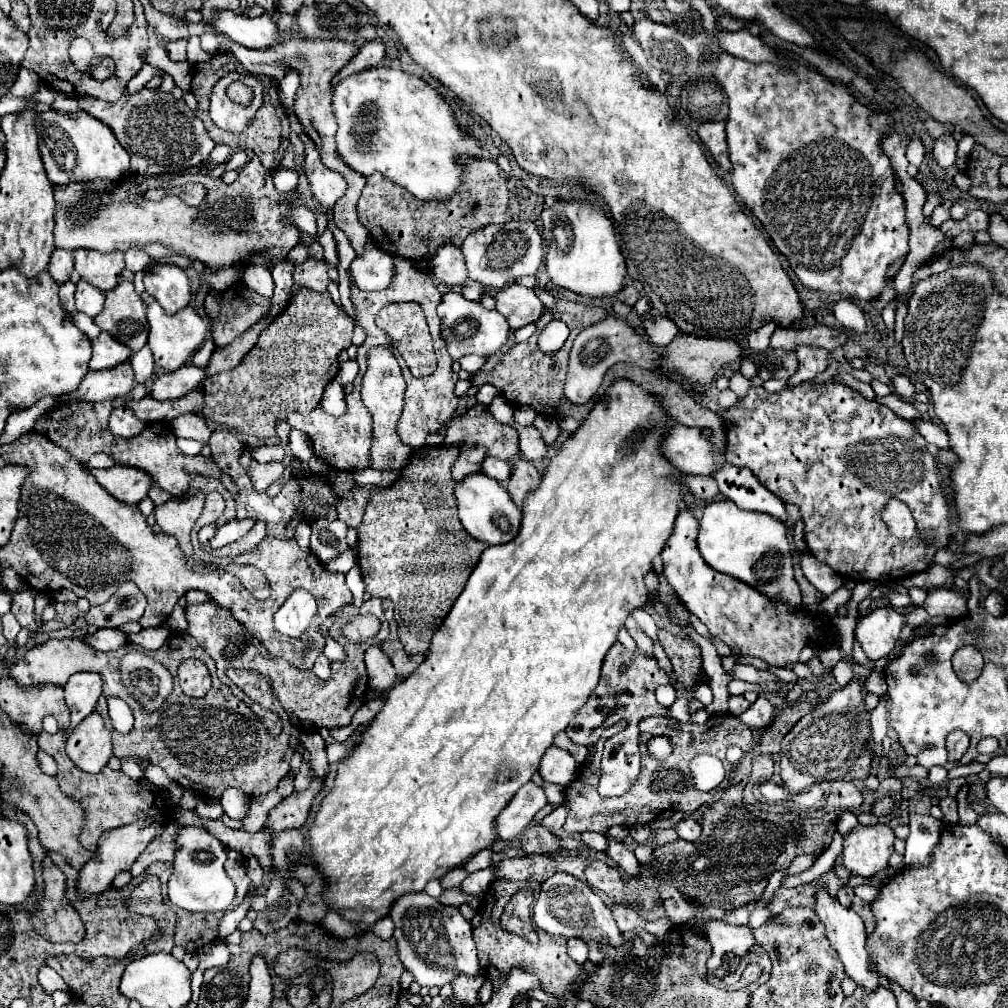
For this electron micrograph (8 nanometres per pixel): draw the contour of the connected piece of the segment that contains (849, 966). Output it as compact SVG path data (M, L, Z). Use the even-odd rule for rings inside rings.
M819 890L819 894L817 894L815 914L817 914L817 916L821 918L821 922L825 924L825 928L827 928L827 938L829 938L831 946L837 950L841 962L845 964L845 974L847 974L851 980L855 980L859 988L865 988L865 990L869 990L869 992L877 990L879 978L877 978L877 974L869 968L869 956L867 956L867 950L865 950L865 938L867 938L867 934L865 934L865 924L863 924L863 920L861 920L853 910L841 906L837 900L831 900L825 890Z

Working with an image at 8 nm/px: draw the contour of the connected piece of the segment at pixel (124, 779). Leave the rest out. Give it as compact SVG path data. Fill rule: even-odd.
M59 730L57 734L47 734L47 754L55 758L59 772L57 772L57 780L61 790L79 800L85 808L87 808L87 822L83 828L83 834L79 836L81 844L87 846L87 850L97 852L97 840L103 832L123 826L131 820L142 820L152 817L160 817L169 814L165 812L169 805L164 799L163 792L159 788L155 788L147 778L143 780L131 780L127 774L123 774L121 770L111 770L109 766L105 766L99 774L89 774L79 770L71 758L67 758L65 754L65 740L69 738L69 734L65 730Z

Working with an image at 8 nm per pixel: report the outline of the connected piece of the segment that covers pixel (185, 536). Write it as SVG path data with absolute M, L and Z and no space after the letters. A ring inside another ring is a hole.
M213 478L213 484L207 484L207 480L193 480L193 484L197 486L195 490L199 490L197 494L193 496L185 496L183 500L181 498L171 498L167 500L165 504L157 506L155 508L155 516L157 516L157 524L161 526L161 530L165 534L171 534L177 538L181 550L185 554L193 554L193 547L191 544L191 530L193 530L193 524L197 522L197 518L201 516L203 512L203 506L205 506L205 494L217 490L217 484L221 484L219 480Z

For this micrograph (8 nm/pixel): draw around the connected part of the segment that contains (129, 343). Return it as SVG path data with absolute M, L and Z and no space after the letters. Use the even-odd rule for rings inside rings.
M123 278L115 290L105 294L105 308L95 318L95 324L117 342L123 342L131 352L137 352L147 344L149 326L145 318L145 304L135 294L133 282Z

